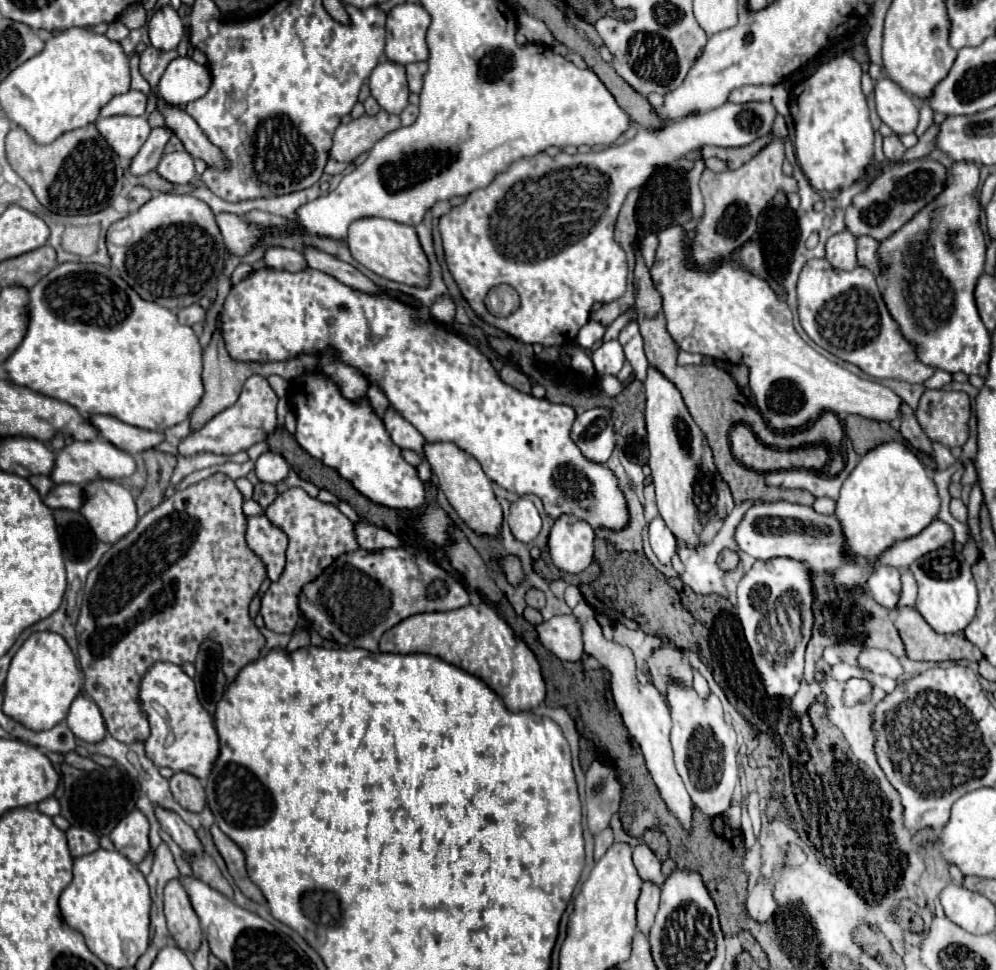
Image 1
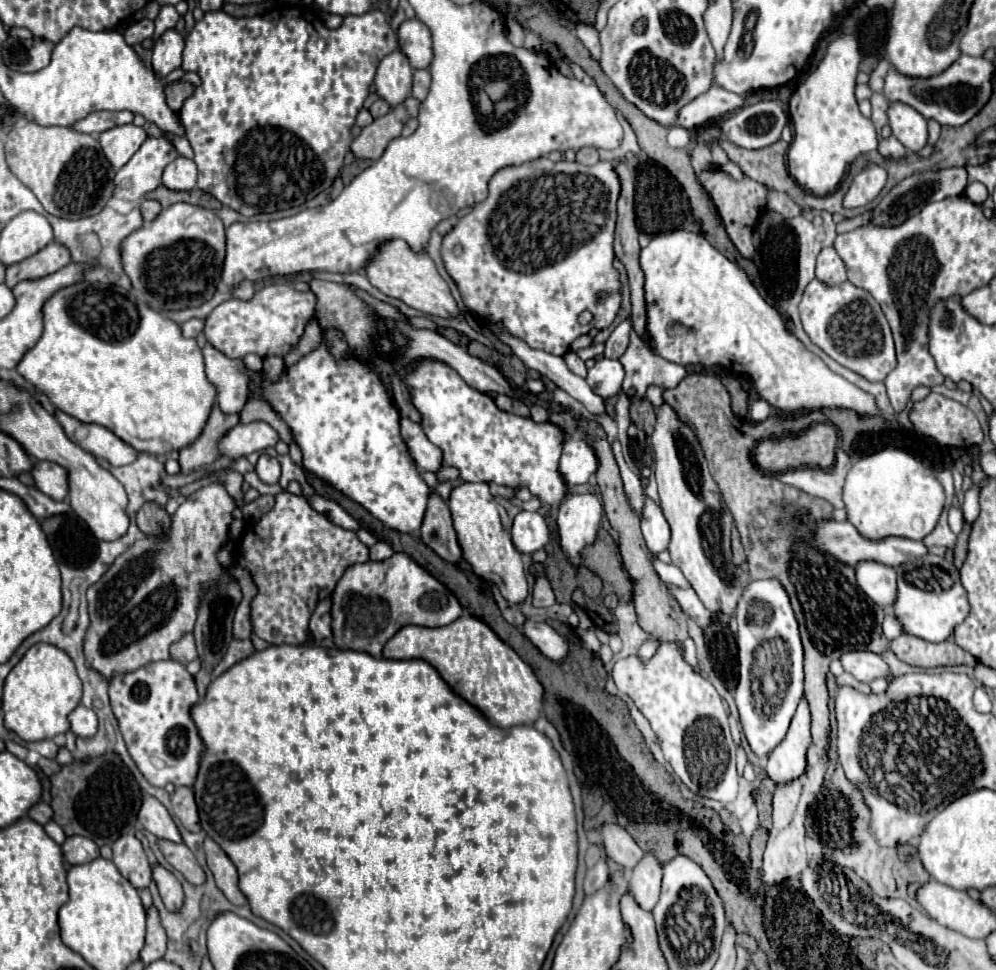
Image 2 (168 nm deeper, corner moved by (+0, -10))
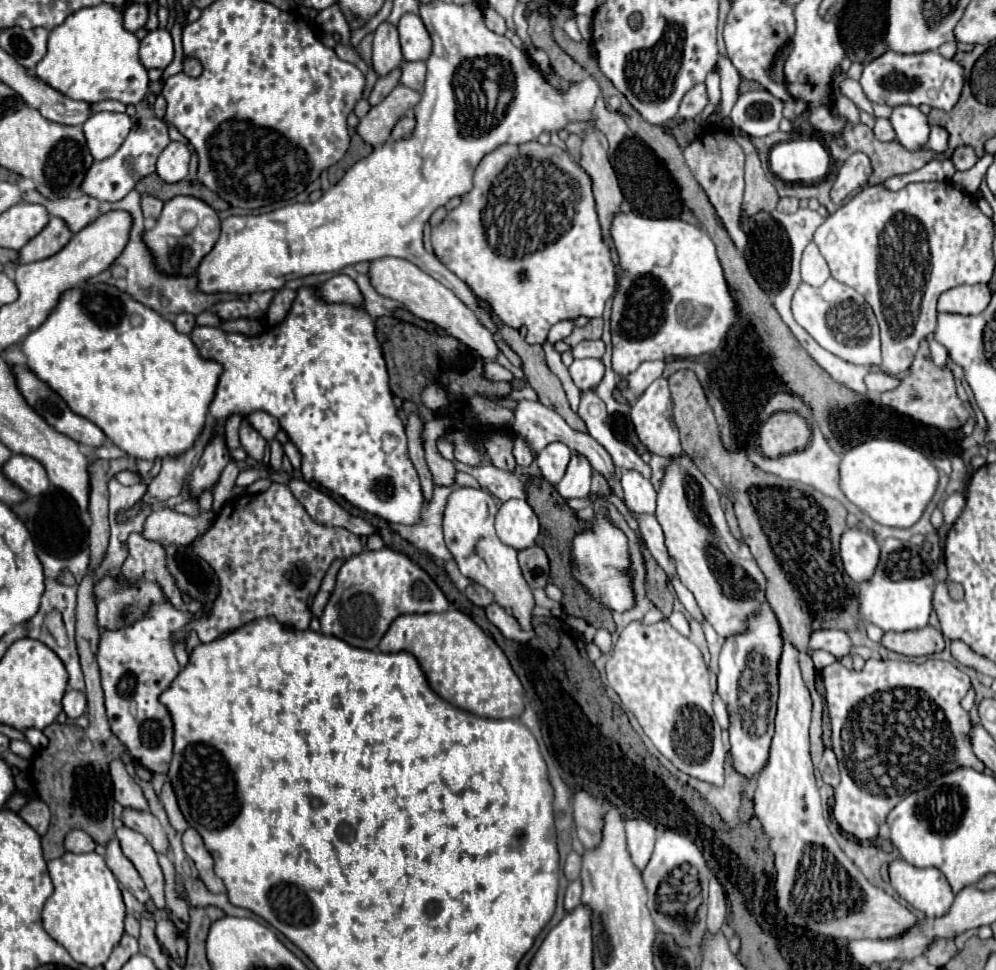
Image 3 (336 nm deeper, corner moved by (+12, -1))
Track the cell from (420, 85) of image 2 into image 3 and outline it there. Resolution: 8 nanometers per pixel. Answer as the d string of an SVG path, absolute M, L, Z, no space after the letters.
M405 61L403 63L403 75L401 75L401 83L405 87L411 87L415 91L421 91L423 89L423 81L425 81L425 63L423 61L415 61L415 63L409 63Z

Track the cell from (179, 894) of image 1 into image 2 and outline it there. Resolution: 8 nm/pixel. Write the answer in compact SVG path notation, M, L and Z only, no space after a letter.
M163 866L153 868L153 878L155 878L157 886L159 886L159 894L163 898L165 908L169 912L179 912L183 908L183 900L185 900L179 880L169 870L165 870Z

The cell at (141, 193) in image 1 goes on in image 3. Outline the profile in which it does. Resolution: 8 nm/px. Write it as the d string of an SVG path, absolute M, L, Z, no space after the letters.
M145 195L141 199L141 207L143 207L143 215L145 219L157 219L161 209L163 209L163 201L159 201L157 197L151 197L151 195Z

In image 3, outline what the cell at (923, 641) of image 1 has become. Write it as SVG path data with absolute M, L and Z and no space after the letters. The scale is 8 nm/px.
M925 625L923 629L903 631L903 633L885 633L881 639L883 647L889 651L895 651L899 655L907 657L919 657L919 655L931 655L945 649L945 639L939 629Z

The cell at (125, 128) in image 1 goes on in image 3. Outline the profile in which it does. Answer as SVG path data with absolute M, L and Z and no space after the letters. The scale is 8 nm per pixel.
M101 111L91 115L83 123L87 147L93 155L93 159L101 161L111 157L119 145L125 141L133 121L129 119L127 113L111 113L111 111Z

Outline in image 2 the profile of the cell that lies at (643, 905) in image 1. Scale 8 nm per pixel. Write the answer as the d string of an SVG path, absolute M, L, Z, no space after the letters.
M645 854L645 858L631 872L631 876L629 876L631 894L643 910L651 912L655 908L655 904L659 902L661 876L663 876L663 870L651 854Z

